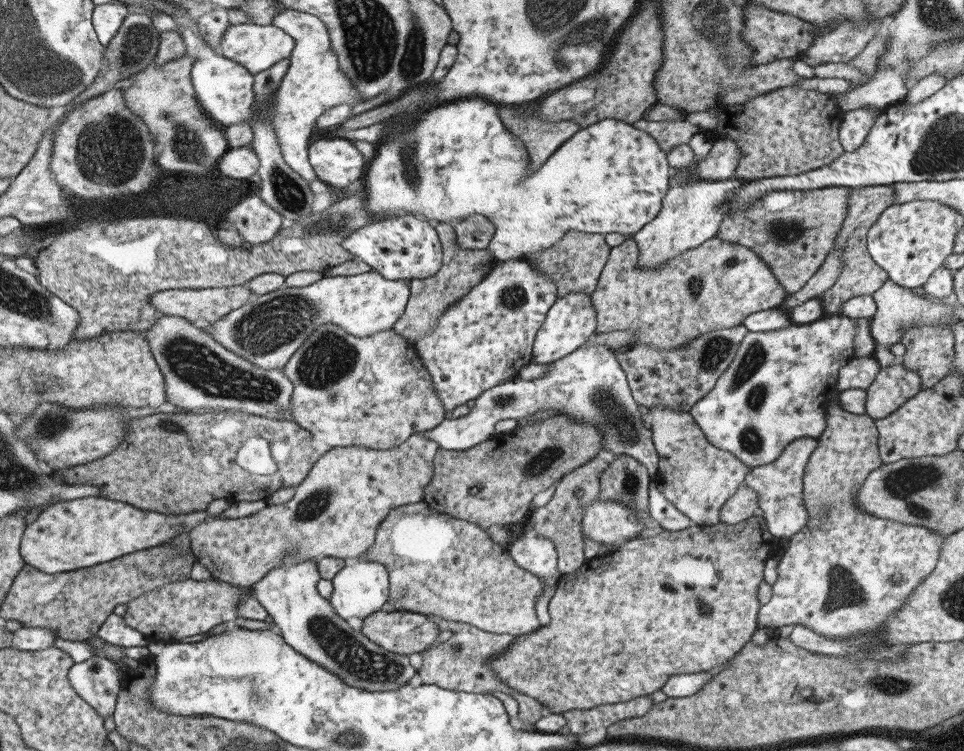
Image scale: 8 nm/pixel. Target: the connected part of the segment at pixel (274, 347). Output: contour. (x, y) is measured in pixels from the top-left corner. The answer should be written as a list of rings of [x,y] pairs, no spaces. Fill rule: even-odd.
[[[377,271],[363,272],[351,276],[322,277],[313,284],[301,288],[287,288],[282,286],[269,294],[257,296],[250,304],[232,310],[211,322],[213,331],[205,331],[211,335],[221,346],[233,354],[252,362],[262,369],[279,369],[293,356],[296,348],[305,342],[311,329],[320,324],[334,324],[342,328],[347,334],[365,338],[382,330],[392,328],[395,321],[402,315],[410,290],[404,280],[387,280]]]

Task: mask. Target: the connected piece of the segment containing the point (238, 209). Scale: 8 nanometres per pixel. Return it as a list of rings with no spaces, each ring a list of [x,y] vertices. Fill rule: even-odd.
[[[255,194],[239,200],[227,212],[227,222],[233,224],[233,229],[239,233],[245,245],[271,240],[281,229],[281,219],[276,210]]]

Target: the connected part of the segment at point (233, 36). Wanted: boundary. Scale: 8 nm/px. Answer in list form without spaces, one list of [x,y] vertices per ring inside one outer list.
[[[235,24],[235,26],[227,26],[227,29],[222,34],[220,43],[218,44],[217,53],[229,60],[237,62],[244,69],[249,71],[249,74],[257,74],[266,68],[269,68],[272,64],[288,58],[291,54],[291,49],[294,47],[293,37],[285,34],[285,31],[275,27],[275,26],[260,26],[255,24]]]

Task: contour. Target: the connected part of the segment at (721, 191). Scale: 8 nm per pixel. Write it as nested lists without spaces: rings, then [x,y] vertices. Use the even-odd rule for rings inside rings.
[[[702,132],[695,133],[689,139],[687,146],[693,154],[692,164],[683,168],[671,169],[668,189],[662,198],[657,216],[632,234],[631,238],[636,242],[637,250],[639,250],[636,260],[638,268],[661,268],[670,258],[697,248],[703,241],[718,234],[717,227],[723,216],[720,208],[730,201],[730,196],[745,181],[734,177],[725,180],[694,178],[694,166],[708,154],[712,143],[710,136]]]

